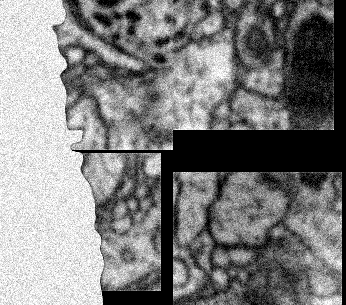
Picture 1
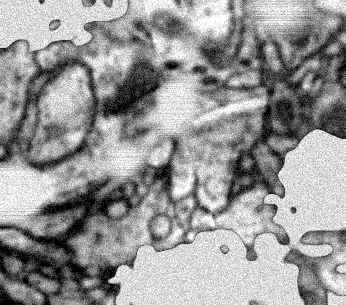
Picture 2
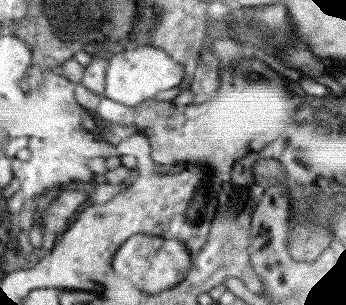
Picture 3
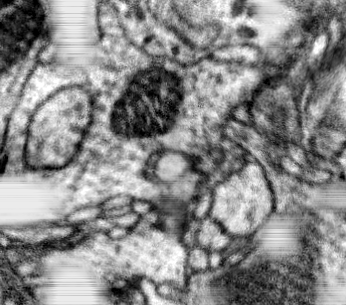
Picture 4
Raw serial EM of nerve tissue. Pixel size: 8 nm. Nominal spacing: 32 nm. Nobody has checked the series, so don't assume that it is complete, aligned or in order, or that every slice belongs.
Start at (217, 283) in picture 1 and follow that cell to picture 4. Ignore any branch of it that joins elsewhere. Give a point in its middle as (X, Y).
(197, 261)

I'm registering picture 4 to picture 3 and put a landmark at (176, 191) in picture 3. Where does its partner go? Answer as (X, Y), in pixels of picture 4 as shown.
(131, 151)

